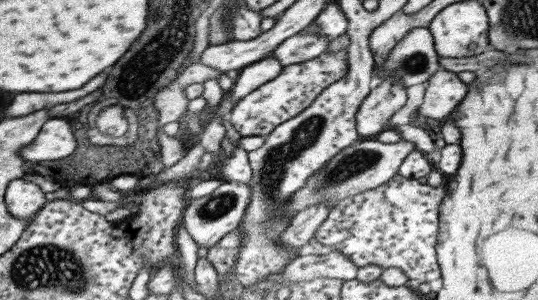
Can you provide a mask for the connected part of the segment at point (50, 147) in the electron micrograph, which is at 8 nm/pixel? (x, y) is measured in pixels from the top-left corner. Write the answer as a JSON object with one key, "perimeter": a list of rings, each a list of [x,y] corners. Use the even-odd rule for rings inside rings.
{"perimeter":[[[48,119],[36,137],[18,150],[22,162],[51,162],[68,157],[77,146],[73,126],[64,119]]]}

